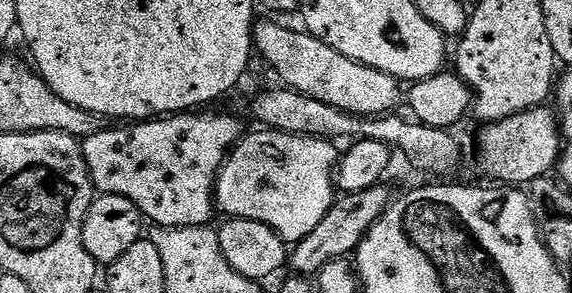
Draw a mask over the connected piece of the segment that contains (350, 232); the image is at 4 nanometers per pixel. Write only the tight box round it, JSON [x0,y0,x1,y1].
[289,184,393,276]

